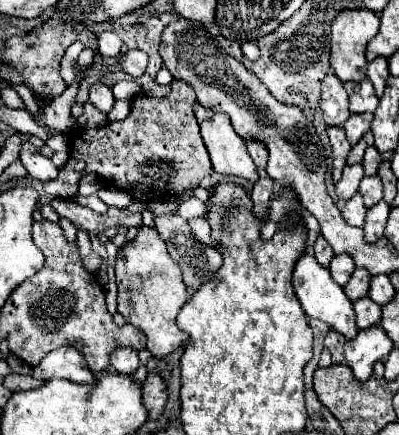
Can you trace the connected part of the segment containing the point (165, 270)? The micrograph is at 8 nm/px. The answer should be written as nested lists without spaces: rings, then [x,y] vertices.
[[[141,226],[135,240],[125,242],[123,250],[125,250],[125,256],[117,258],[115,262],[119,314],[123,314],[127,322],[135,324],[145,332],[147,348],[155,358],[165,358],[189,340],[189,334],[179,330],[175,324],[179,310],[189,300],[189,292],[183,282],[181,268],[169,256],[167,246],[163,244],[155,228]]]

